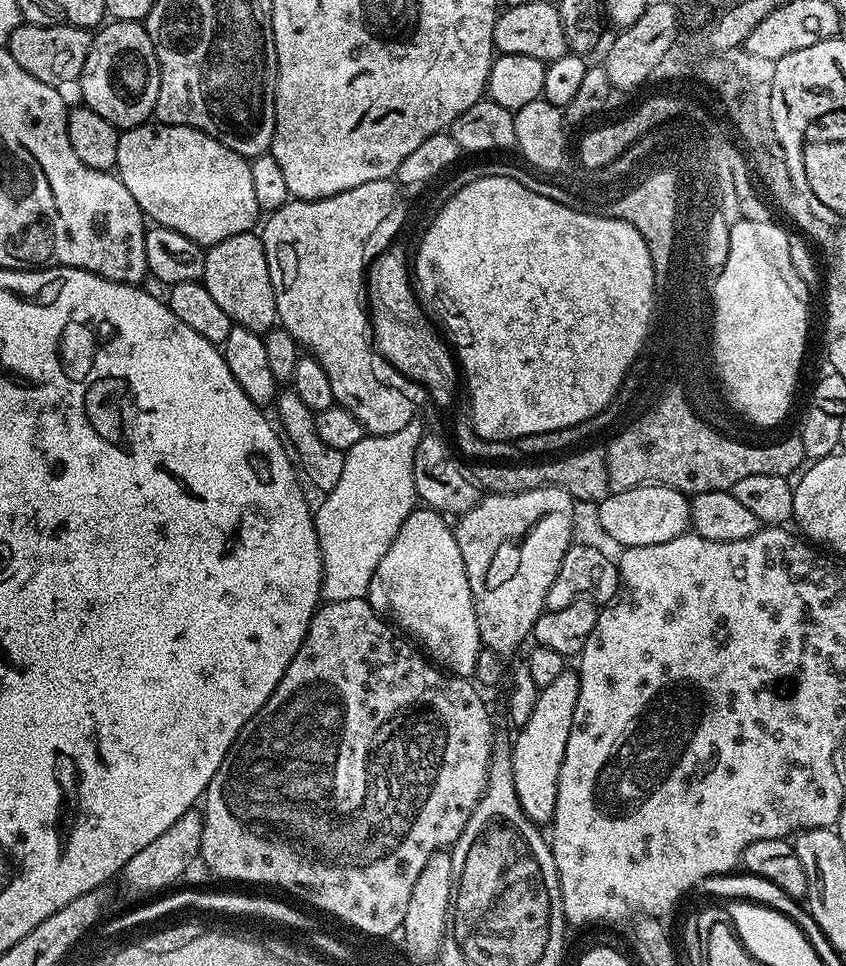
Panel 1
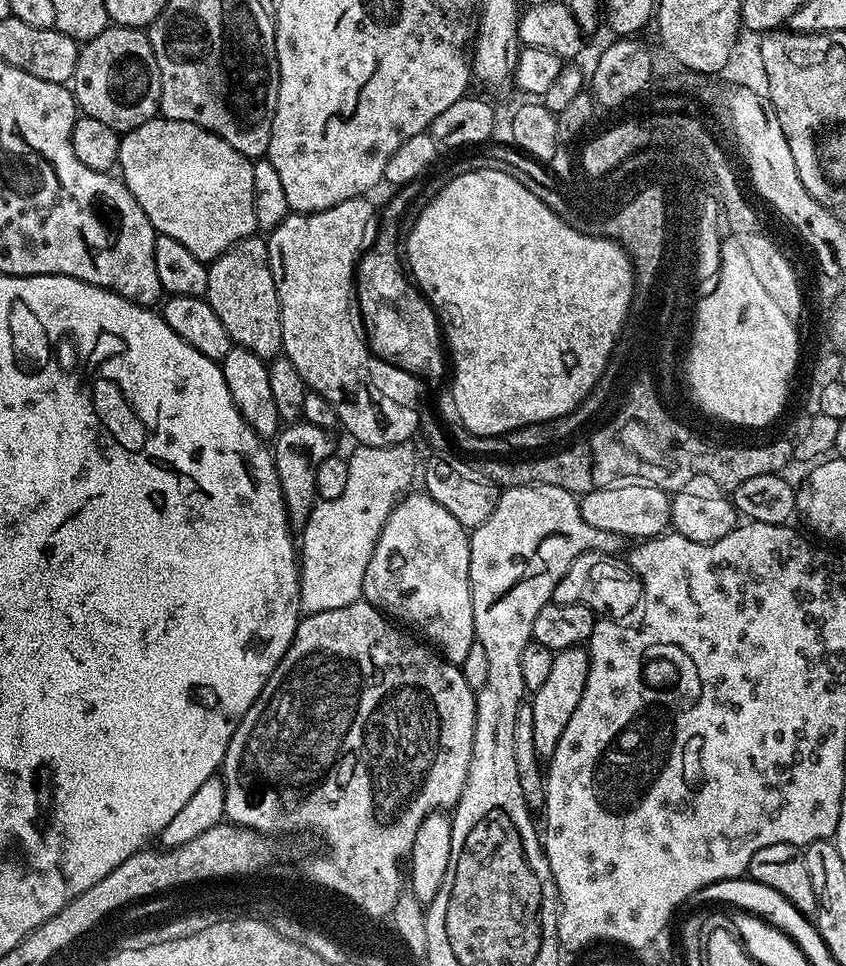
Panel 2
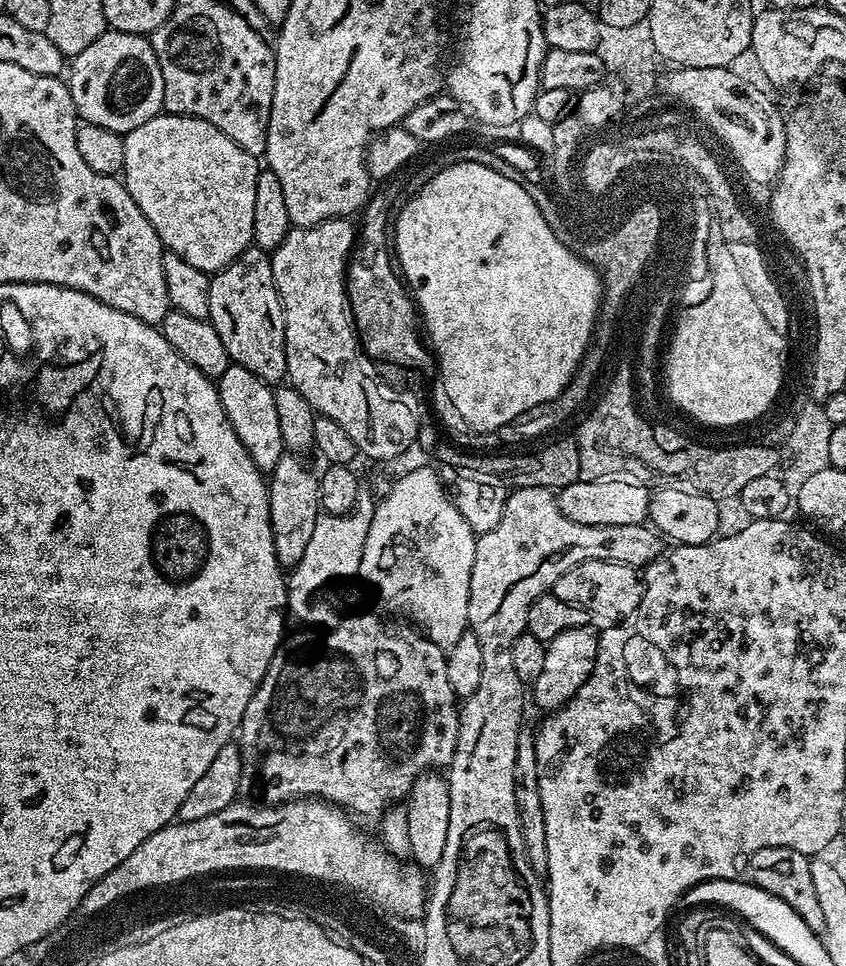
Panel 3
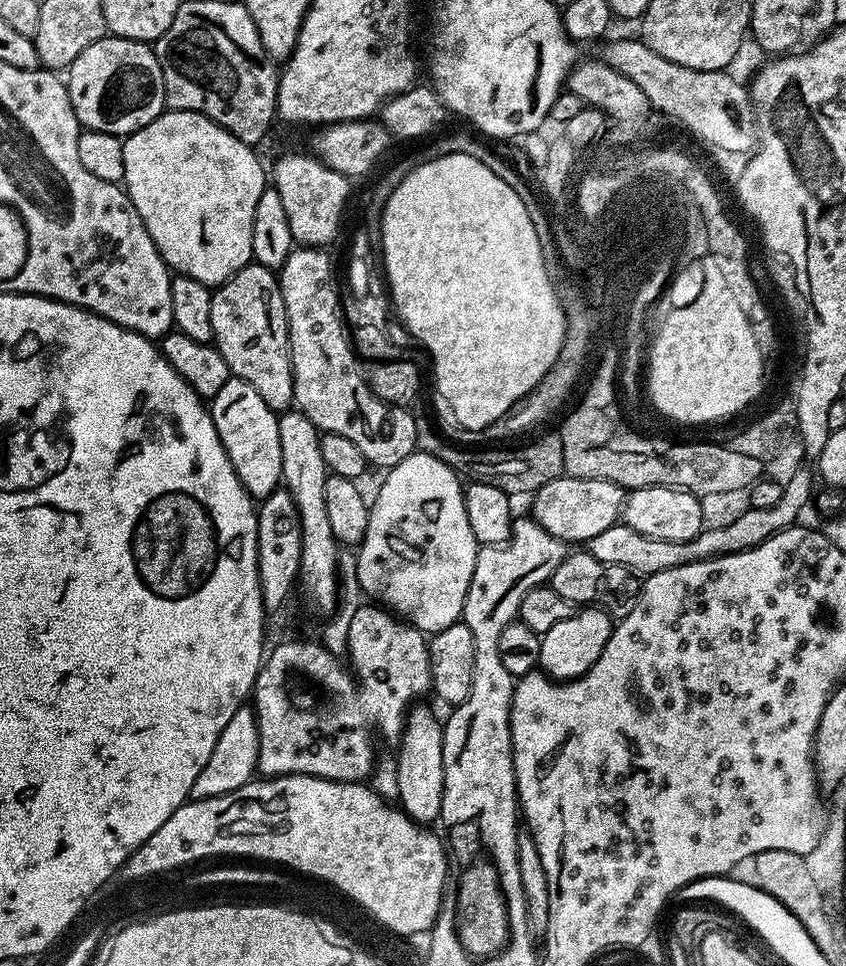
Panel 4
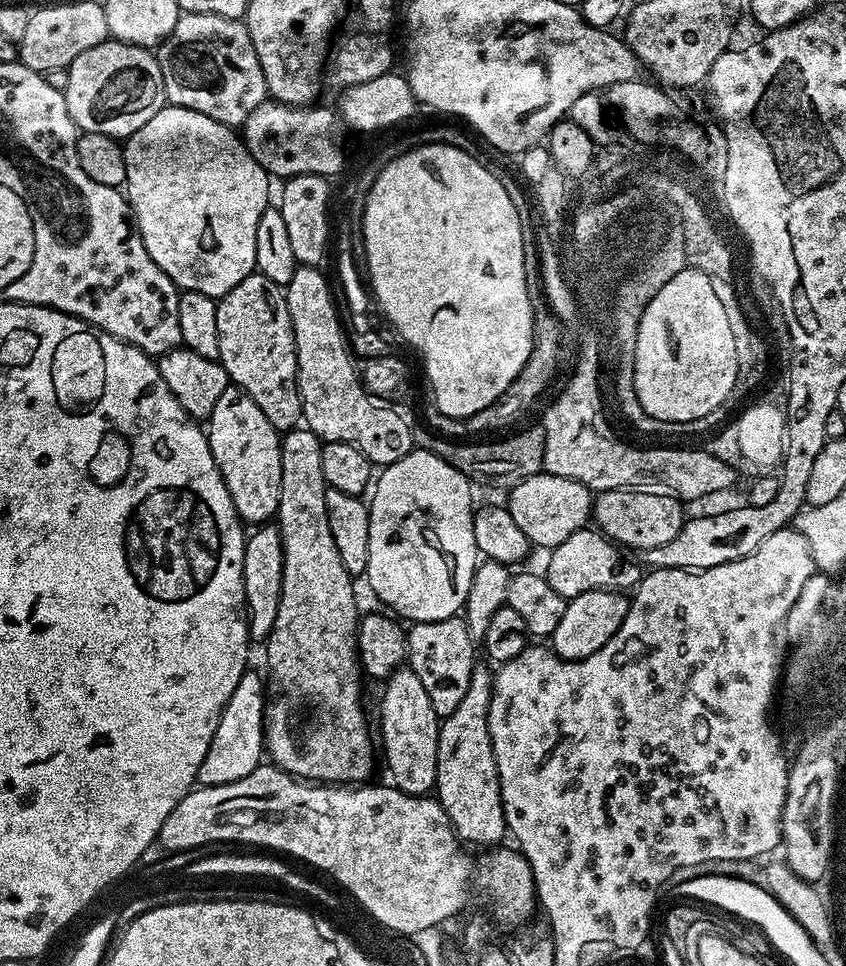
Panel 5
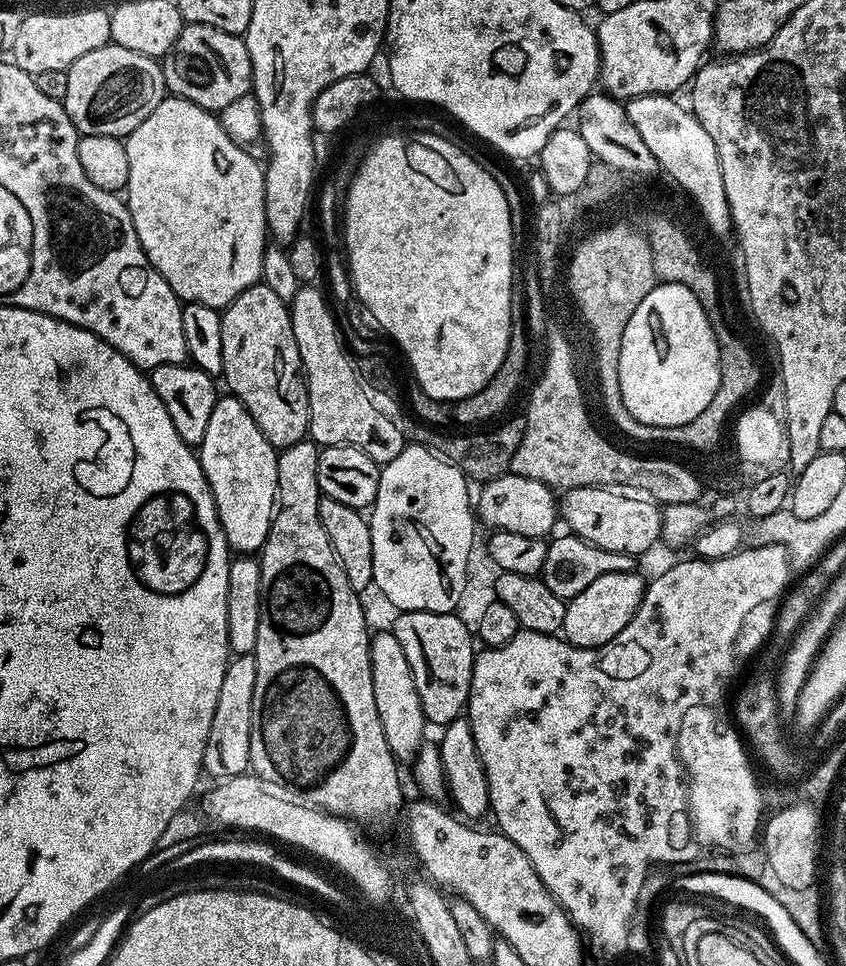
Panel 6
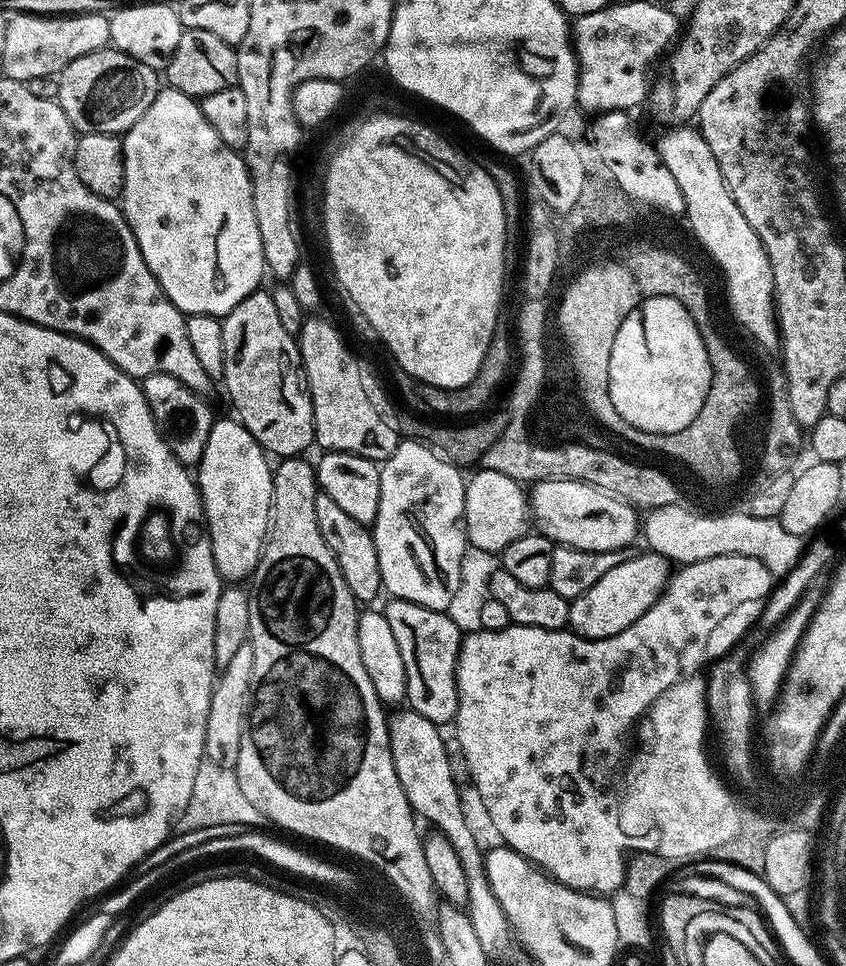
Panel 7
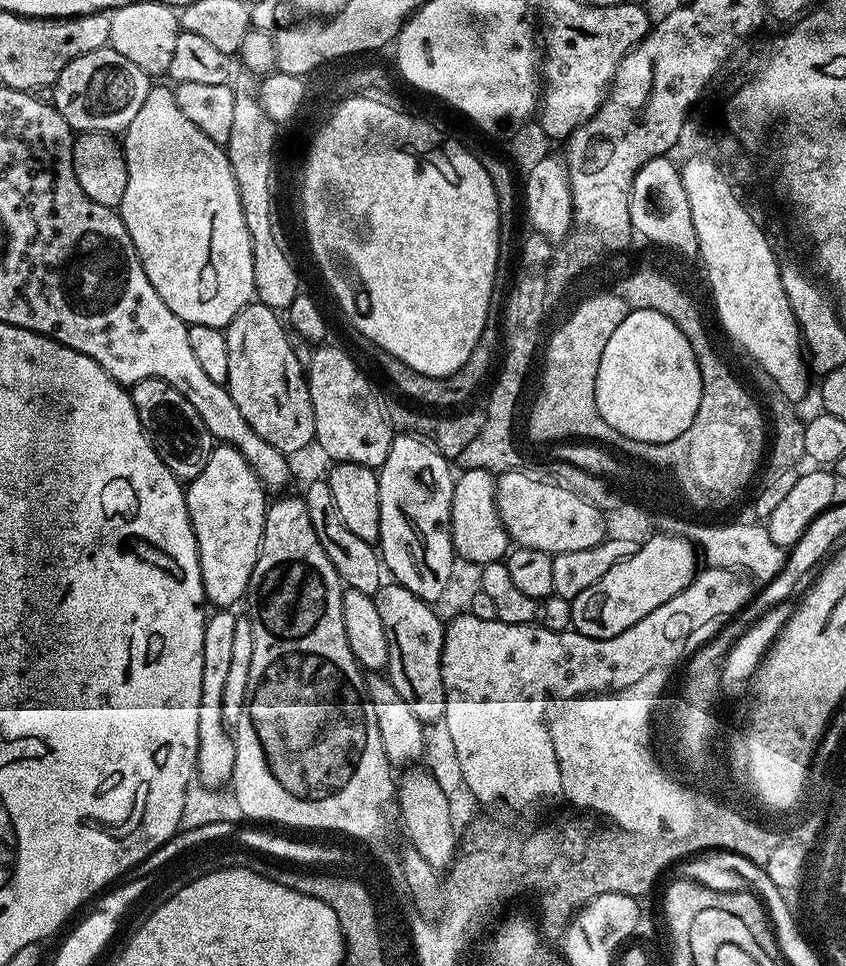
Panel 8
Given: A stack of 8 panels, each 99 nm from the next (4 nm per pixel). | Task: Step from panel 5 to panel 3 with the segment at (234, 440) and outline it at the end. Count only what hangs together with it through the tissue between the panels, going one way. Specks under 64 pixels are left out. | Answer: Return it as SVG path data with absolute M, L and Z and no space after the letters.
M229 363L226 374L220 376L218 387L224 413L228 415L234 434L238 434L242 446L246 446L250 458L261 470L272 469L286 452L282 442L282 430L278 430L278 410L274 406L275 391L266 381L250 374L250 370L233 363Z

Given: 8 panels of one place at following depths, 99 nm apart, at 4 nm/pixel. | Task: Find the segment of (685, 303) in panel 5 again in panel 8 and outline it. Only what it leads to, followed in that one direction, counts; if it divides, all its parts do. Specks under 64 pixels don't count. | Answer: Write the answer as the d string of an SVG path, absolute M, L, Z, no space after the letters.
M631 309L602 351L596 388L598 412L608 416L608 420L612 420L612 424L628 436L640 436L640 440L650 442L668 440L668 436L677 436L680 428L694 419L696 400L700 400L702 395L700 376L696 376L696 370L694 350L690 342L686 342L686 334L678 330L674 321L666 318L666 314L658 314L658 310Z

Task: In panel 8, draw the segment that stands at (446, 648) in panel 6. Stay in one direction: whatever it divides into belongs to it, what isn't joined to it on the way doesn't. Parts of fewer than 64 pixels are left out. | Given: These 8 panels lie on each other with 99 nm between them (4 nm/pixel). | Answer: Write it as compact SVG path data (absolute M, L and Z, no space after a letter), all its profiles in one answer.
M381 583L376 591L378 614L382 614L382 626L386 626L386 642L390 646L386 675L394 690L406 698L410 710L420 723L428 725L444 719L444 683L442 682L442 646L445 621L435 612L429 601L415 596L398 583Z

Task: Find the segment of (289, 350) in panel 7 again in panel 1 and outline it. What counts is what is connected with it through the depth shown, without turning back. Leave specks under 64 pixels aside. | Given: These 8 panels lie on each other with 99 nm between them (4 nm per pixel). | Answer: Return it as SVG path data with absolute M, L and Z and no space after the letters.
M255 231L234 234L205 251L203 284L210 290L214 302L226 310L233 325L251 332L268 333L277 327L274 286L270 282L270 266L266 262L263 239Z

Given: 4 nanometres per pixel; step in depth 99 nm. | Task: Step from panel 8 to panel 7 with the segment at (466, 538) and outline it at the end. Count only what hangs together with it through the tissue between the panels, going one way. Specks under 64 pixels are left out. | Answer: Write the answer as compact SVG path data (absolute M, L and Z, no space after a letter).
M481 467L471 477L467 477L464 486L464 533L468 535L469 545L480 552L499 554L510 542L518 542L518 538L530 532L530 496L525 485L514 478L506 478L506 474L498 474L498 470Z

